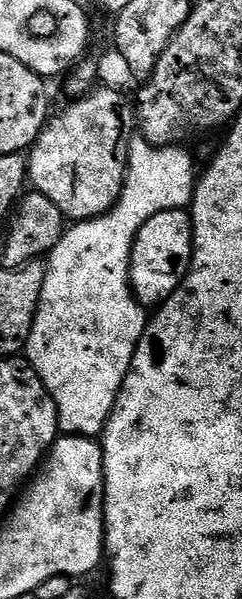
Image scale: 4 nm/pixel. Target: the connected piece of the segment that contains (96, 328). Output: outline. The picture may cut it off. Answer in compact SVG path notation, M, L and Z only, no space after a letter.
M143 134L133 135L128 141L128 179L124 181L120 201L105 216L73 223L50 253L48 261L52 261L46 264L40 305L26 345L26 360L40 375L44 389L51 394L60 427L69 436L96 438L103 433L124 380L132 371L132 359L144 337L150 316L144 305L136 301L132 281L124 284L124 260L132 260L136 236L148 220L159 212L184 210L191 205L198 171L186 149L184 146L156 147Z

